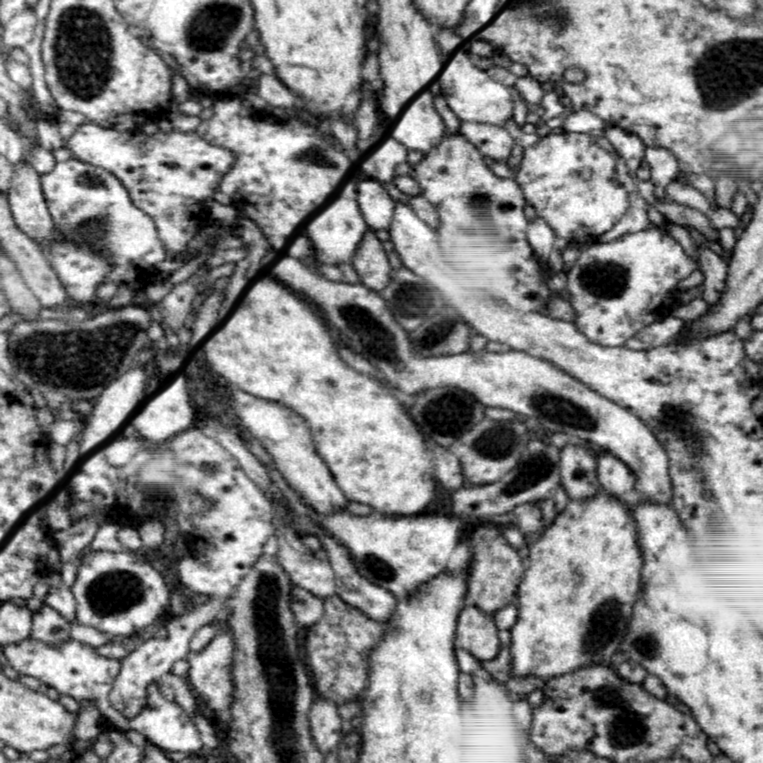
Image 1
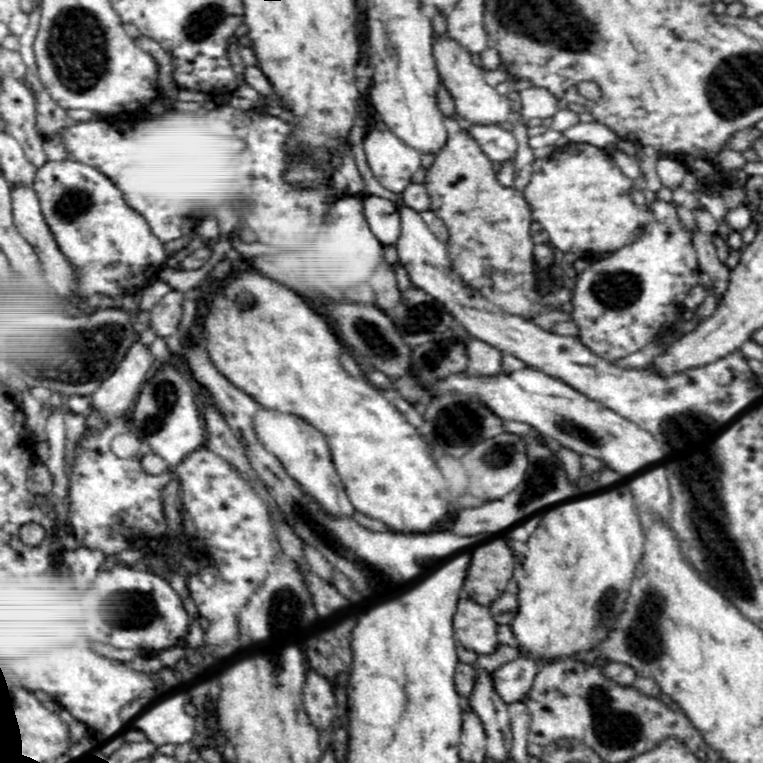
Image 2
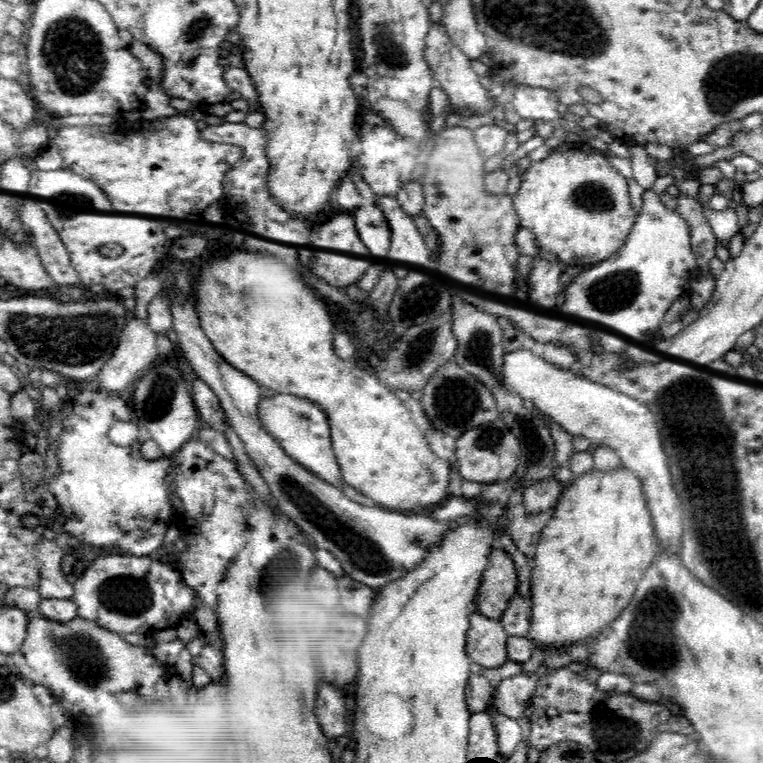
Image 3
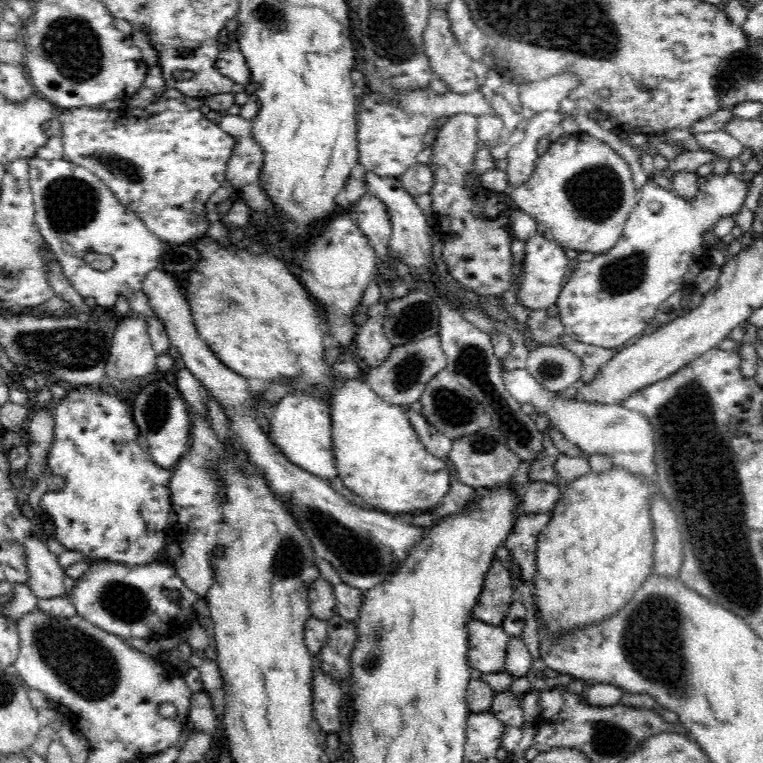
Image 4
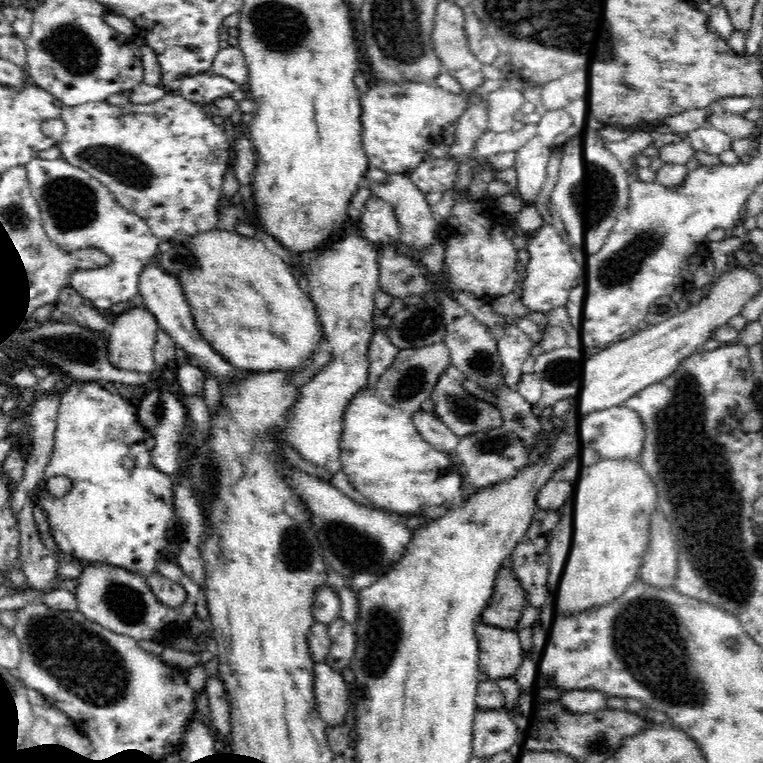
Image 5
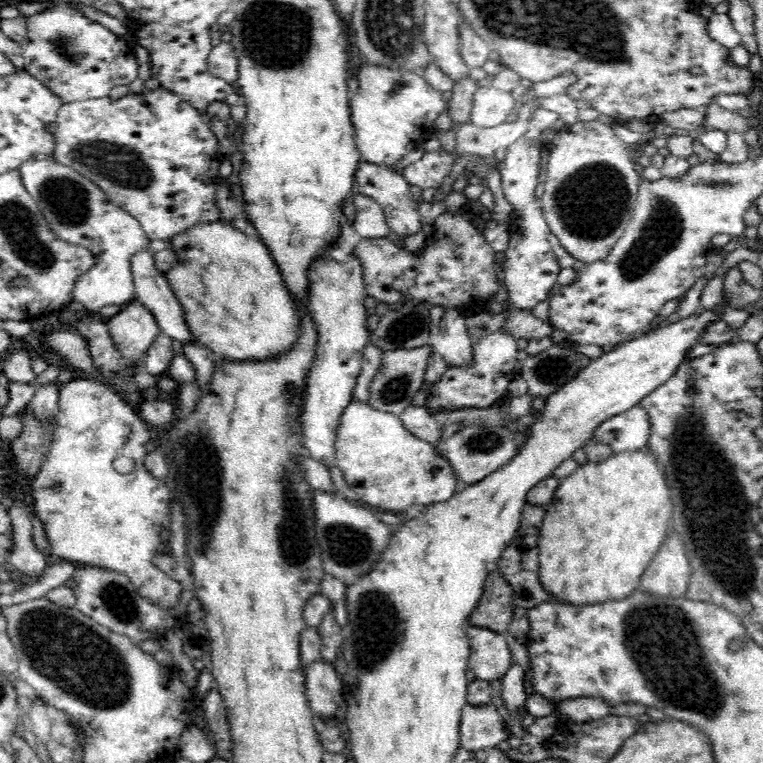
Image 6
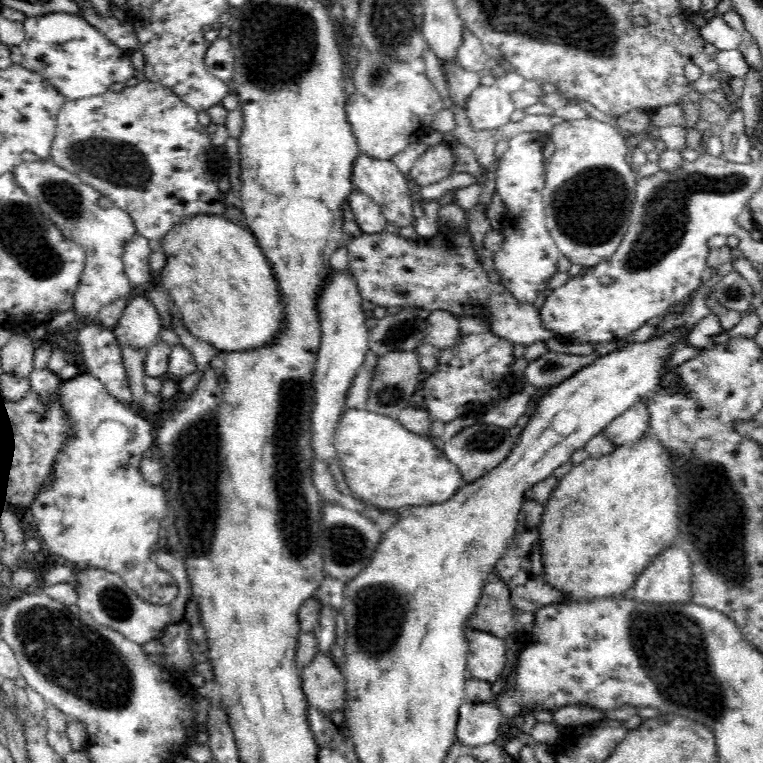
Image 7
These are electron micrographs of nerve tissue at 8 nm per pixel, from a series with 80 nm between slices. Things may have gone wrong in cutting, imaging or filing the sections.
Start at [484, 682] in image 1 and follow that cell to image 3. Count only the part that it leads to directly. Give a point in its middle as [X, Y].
[509, 732]

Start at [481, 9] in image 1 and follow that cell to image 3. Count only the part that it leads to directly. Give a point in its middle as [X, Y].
[459, 21]

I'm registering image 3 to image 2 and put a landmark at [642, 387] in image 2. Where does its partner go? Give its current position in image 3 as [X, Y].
[640, 362]

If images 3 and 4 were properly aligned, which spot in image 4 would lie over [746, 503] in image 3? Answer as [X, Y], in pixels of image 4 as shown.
[743, 514]

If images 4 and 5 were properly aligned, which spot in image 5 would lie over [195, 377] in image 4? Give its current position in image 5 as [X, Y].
[199, 377]

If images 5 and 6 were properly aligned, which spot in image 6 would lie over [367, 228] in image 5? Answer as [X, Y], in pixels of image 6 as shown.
[358, 227]

